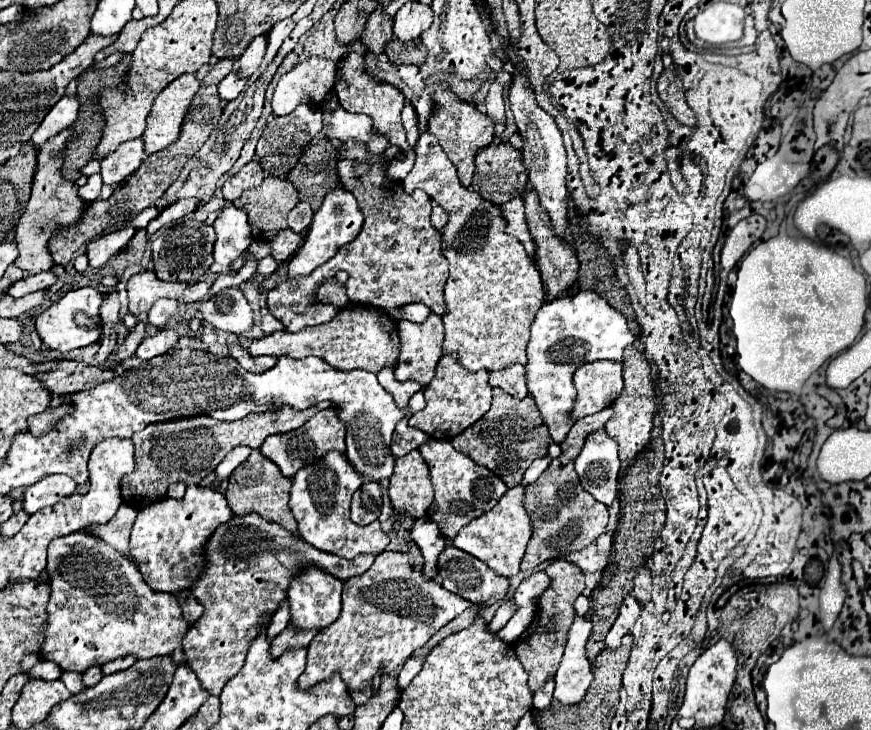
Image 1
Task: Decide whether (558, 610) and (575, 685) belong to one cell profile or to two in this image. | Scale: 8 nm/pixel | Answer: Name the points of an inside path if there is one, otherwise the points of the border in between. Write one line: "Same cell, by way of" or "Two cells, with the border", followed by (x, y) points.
Two cells, with the border (553, 676), (557, 673), (557, 668), (561, 663), (563, 652), (567, 643), (568, 631), (576, 615)

